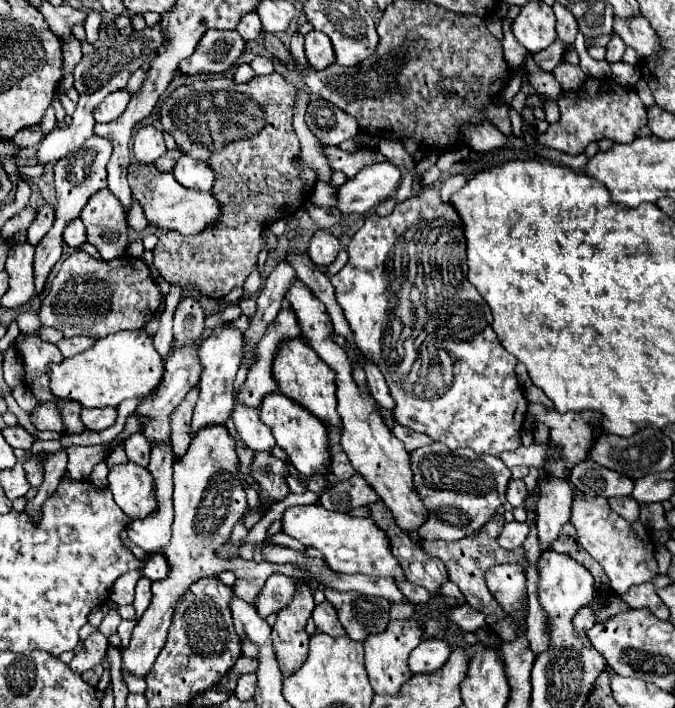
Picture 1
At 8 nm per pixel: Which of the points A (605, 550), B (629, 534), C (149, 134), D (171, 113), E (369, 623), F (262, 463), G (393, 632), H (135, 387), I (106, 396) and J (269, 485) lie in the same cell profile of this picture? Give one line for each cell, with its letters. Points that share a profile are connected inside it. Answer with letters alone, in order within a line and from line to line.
A B
C
D
E
F J
G
H I

